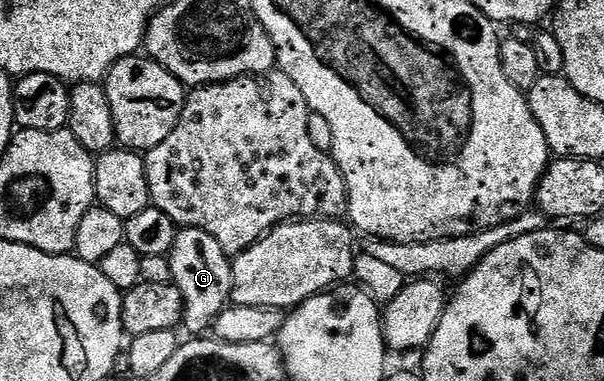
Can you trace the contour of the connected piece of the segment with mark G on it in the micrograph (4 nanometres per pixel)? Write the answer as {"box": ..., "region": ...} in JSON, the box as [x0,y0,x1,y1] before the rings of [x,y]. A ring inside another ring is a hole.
{"box":[169,228,233,336],"region":[[[199,228],[178,229],[174,246],[169,250],[169,263],[173,273],[172,283],[179,288],[179,292],[185,297],[185,317],[183,319],[184,329],[190,330],[190,335],[201,336],[212,327],[213,322],[230,305],[233,293],[233,264],[230,255],[223,252],[219,240]]]}

